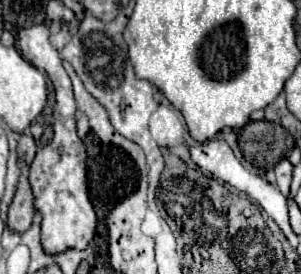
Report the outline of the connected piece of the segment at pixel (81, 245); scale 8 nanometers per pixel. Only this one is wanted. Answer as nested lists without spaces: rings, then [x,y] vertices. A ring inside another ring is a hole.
[[[44,24],[20,30],[18,48],[28,62],[32,62],[40,70],[46,70],[56,90],[54,138],[50,144],[38,150],[34,162],[30,164],[30,184],[36,198],[34,204],[36,204],[36,210],[42,214],[42,246],[48,254],[58,254],[68,248],[84,250],[96,232],[96,212],[88,198],[86,148],[76,134],[76,120],[74,120],[76,100],[72,94],[72,82],[62,66],[58,52],[50,44],[50,30]]]

